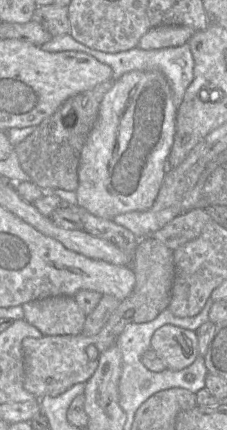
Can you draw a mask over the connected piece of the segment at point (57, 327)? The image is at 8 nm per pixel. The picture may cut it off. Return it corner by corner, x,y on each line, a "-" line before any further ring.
56,296
38,299
22,305
24,319
43,335
80,335
86,315
74,297

